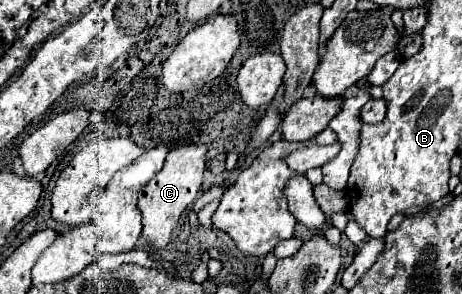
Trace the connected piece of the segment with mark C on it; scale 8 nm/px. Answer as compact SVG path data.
M195 144L171 150L165 158L163 170L141 188L139 192L139 210L143 216L141 236L147 238L149 246L153 246L155 250L163 250L171 242L173 230L177 228L181 214L195 202L205 174L205 152L207 152L205 146Z

